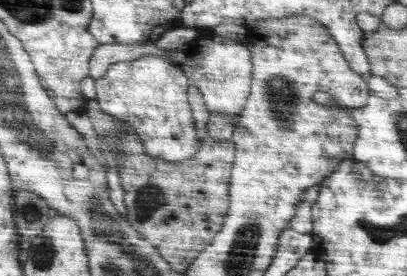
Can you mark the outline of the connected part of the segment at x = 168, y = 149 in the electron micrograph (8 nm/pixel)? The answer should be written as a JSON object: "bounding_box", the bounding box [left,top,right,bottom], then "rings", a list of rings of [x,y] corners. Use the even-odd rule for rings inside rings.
{"bounding_box":[95,56,201,161],"rings":[[[142,56],[129,62],[112,64],[102,77],[95,80],[96,98],[101,110],[116,119],[123,119],[135,135],[140,136],[145,151],[164,161],[184,161],[197,155],[201,140],[197,136],[192,100],[188,96],[189,82],[185,72],[164,56]]]}

